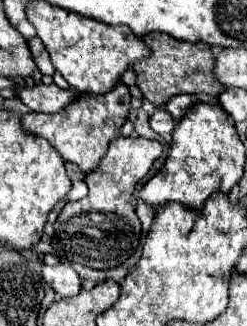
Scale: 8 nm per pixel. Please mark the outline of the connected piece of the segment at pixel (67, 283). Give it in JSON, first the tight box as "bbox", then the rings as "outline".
{"bbox":[42,263,80,297],"outline":[[[60,263],[54,267],[42,265],[42,277],[60,297],[72,297],[80,291],[80,277],[68,263]]]}

